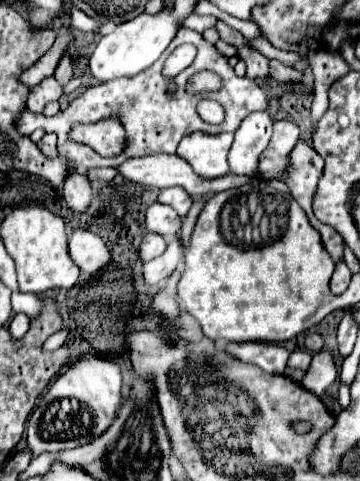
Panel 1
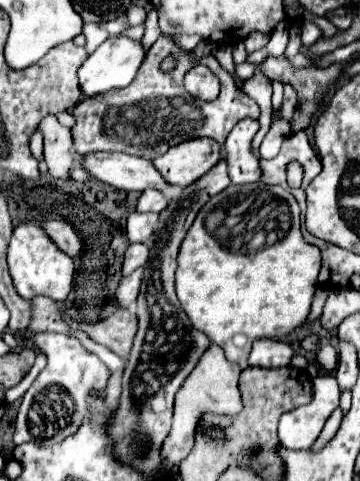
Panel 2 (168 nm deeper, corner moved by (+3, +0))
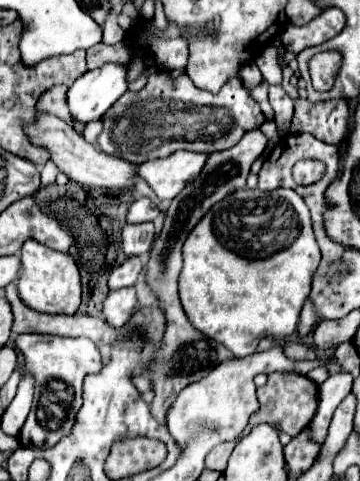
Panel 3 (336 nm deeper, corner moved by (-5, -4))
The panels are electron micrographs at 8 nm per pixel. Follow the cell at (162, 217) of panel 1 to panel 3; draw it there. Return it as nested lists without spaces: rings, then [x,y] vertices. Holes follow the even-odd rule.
[[[136,223],[122,229],[122,247],[128,257],[148,253],[154,241],[154,223]]]

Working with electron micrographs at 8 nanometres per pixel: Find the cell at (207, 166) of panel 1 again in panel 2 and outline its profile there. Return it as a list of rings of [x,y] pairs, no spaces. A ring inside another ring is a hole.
[[[200,137],[200,139],[188,139],[182,141],[174,147],[170,147],[164,155],[156,157],[152,161],[152,165],[160,171],[160,175],[164,177],[164,181],[168,181],[170,185],[178,185],[178,187],[188,187],[192,181],[196,181],[198,177],[202,177],[204,173],[208,173],[208,169],[212,169],[212,165],[216,165],[216,161],[220,159],[220,145],[208,137]]]

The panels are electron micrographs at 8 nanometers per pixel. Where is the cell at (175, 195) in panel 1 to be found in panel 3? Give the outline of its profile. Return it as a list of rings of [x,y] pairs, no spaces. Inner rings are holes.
[[[140,197],[132,203],[126,221],[128,223],[144,223],[144,221],[154,221],[158,215],[160,215],[160,209],[148,197]]]

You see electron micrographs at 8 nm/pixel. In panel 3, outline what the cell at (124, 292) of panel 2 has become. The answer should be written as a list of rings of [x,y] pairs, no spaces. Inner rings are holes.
[[[134,287],[116,289],[116,291],[110,291],[110,295],[106,297],[102,315],[114,327],[122,327],[122,325],[126,325],[130,321],[136,305],[138,305],[138,297],[136,297]]]

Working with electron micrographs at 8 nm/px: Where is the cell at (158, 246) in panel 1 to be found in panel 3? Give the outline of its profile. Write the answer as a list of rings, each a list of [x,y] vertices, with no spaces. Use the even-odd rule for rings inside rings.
[[[128,257],[120,267],[112,269],[110,277],[108,277],[108,285],[112,289],[122,289],[122,287],[130,287],[136,283],[136,279],[140,277],[144,265],[140,257]]]

